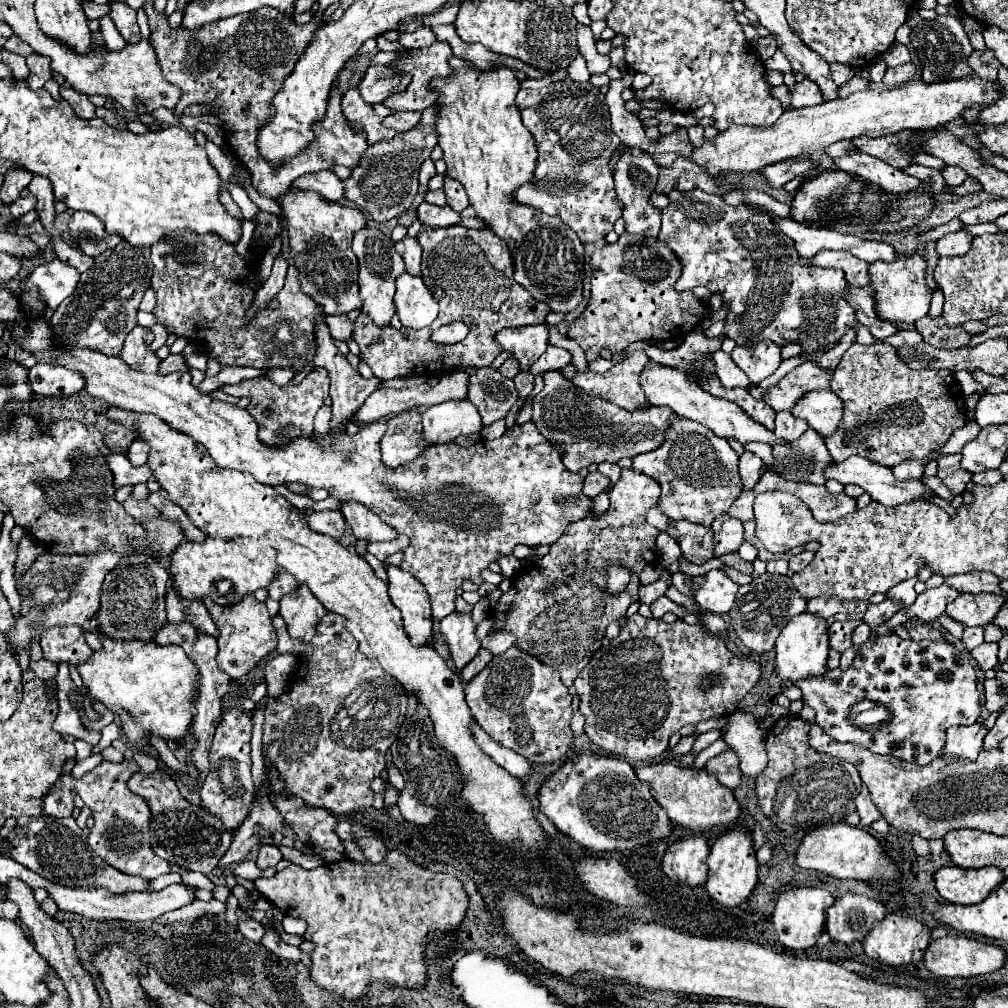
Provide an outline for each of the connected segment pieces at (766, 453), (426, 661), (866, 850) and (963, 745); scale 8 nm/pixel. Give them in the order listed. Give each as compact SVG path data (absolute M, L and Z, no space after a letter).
M748 442L748 446L744 446L748 452L754 452L756 456L760 456L764 462L768 462L772 458L772 448L768 444L760 444L760 442Z
M110 406L108 418L122 424L138 424L138 438L148 442L152 448L148 466L162 488L170 494L172 502L182 506L192 524L198 526L204 536L224 540L246 536L274 548L278 554L278 564L282 564L286 572L290 572L298 582L306 584L326 610L348 620L346 628L358 640L360 652L378 660L380 666L408 690L408 694L416 694L420 704L430 710L440 746L456 756L456 762L466 776L462 796L474 812L482 814L494 840L506 846L512 846L516 840L520 840L528 844L536 856L546 844L548 836L536 822L530 802L522 796L522 784L476 746L468 728L474 718L466 706L460 678L446 666L442 656L432 646L412 646L410 638L404 634L400 610L396 610L388 596L388 584L376 578L368 562L364 562L356 552L344 548L338 540L310 530L304 518L290 510L290 502L272 486L256 482L252 474L218 468L200 442L188 434L172 430L162 418L156 418L154 414L126 412L116 406Z
M834 824L830 828L816 828L808 832L796 848L796 864L804 870L816 870L834 878L852 878L852 880L900 878L900 872L896 870L892 860L884 854L882 844L866 830L848 824Z
M972 724L972 726L952 726L946 732L946 746L944 756L954 758L968 758L976 760L982 750L982 740L988 734L984 724Z

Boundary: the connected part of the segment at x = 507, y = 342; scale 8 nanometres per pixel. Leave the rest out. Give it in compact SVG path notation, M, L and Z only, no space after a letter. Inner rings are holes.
M548 324L522 326L522 328L504 328L496 334L496 342L514 354L520 362L520 372L528 372L530 366L546 352L548 346Z

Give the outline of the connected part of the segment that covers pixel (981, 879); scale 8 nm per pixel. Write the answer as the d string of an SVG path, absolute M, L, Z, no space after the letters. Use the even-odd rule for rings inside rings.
M958 866L940 868L934 874L938 894L952 904L978 904L1004 880L1004 872L996 866L964 870Z

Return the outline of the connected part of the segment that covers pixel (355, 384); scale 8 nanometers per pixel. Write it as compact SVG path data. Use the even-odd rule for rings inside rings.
M318 312L316 314L316 328L314 328L314 336L316 336L316 356L314 356L314 364L324 368L330 376L330 398L332 398L332 410L334 410L334 416L332 416L332 428L330 432L332 434L346 434L346 422L352 418L352 414L364 404L364 400L382 386L384 380L372 376L372 378L362 378L346 360L346 356L336 348L334 344L334 338L330 336L330 330L324 322L324 312Z

